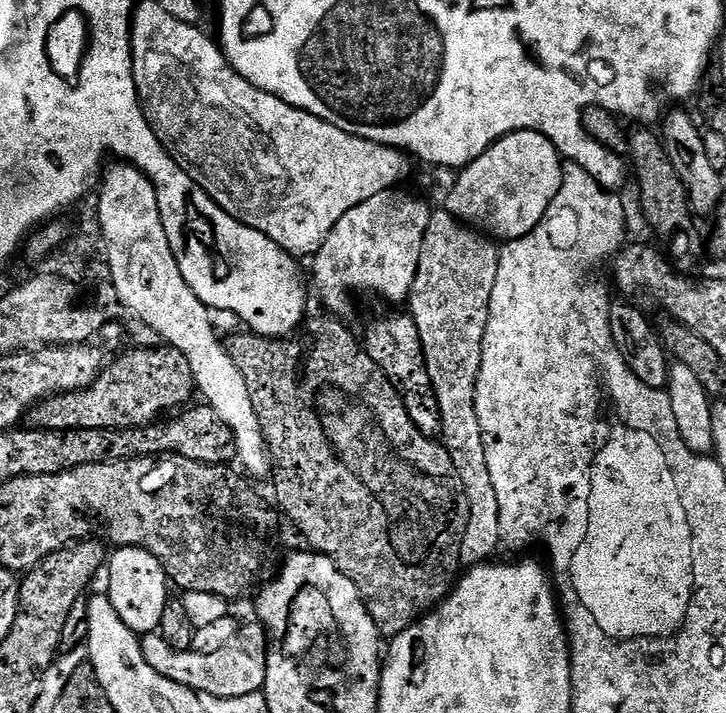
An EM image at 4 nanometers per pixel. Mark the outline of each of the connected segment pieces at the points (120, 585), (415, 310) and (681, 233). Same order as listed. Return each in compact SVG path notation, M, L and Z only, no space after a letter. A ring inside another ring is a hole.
M121 548L107 557L106 576L108 572L108 589L106 595L108 601L118 610L118 618L130 626L130 630L137 634L154 632L159 629L163 607L170 597L170 581L164 572L162 562L154 558L154 554L147 552L145 548Z
M445 210L433 211L430 222L426 226L426 234L422 238L422 258L418 258L418 274L414 274L414 286L406 301L407 311L412 313L414 322L418 326L418 335L422 338L422 350L426 354L426 370L430 370L430 382L434 382L434 394L438 396L438 410L442 414L442 422L438 433L444 449L450 454L450 462L454 462L454 470L458 470L458 478L462 478L462 486L466 490L466 502L470 506L470 518L466 522L466 534L462 534L460 547L460 562L464 566L475 566L493 559L492 556L502 548L504 535L502 534L502 518L498 518L498 494L494 490L494 481L490 478L490 466L486 463L486 446L482 442L482 426L478 422L476 409L476 383L482 366L482 342L486 334L486 322L490 314L490 298L494 294L494 282L498 278L500 248L487 235L481 234L466 223L461 223Z
M640 126L635 133L634 131L628 138L628 152L630 153L630 164L636 167L636 184L640 187L640 208L644 211L644 216L648 219L648 224L661 236L662 239L668 240L667 255L673 264L676 265L676 271L685 274L692 274L696 267L700 264L700 255L706 252L706 244L700 241L700 232L696 229L694 213L691 204L688 203L688 191L682 182L682 178L678 174L678 170L674 170L674 162L670 162L670 154L668 153L665 141L659 135L656 136L651 132L651 127Z

